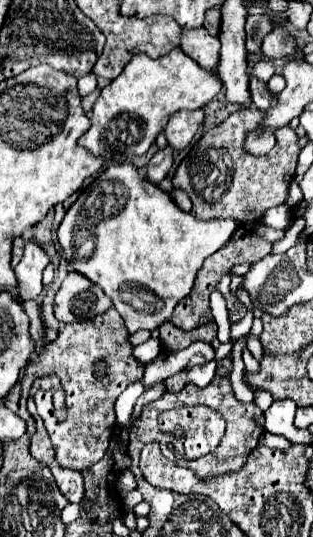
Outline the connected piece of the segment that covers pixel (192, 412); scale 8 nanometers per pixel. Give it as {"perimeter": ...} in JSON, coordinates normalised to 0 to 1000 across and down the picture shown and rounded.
{"perimeter":[[[629,754],[629,758],[553,758],[508,773],[514,799],[546,810],[546,799],[565,791],[585,799],[585,844],[559,840],[565,855],[629,855],[674,844],[722,801],[722,786],[690,765]]]}

